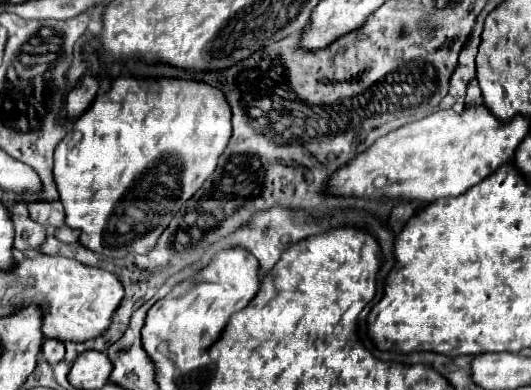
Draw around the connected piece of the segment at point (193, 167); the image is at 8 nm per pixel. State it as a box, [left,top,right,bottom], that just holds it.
[53,76,231,260]

